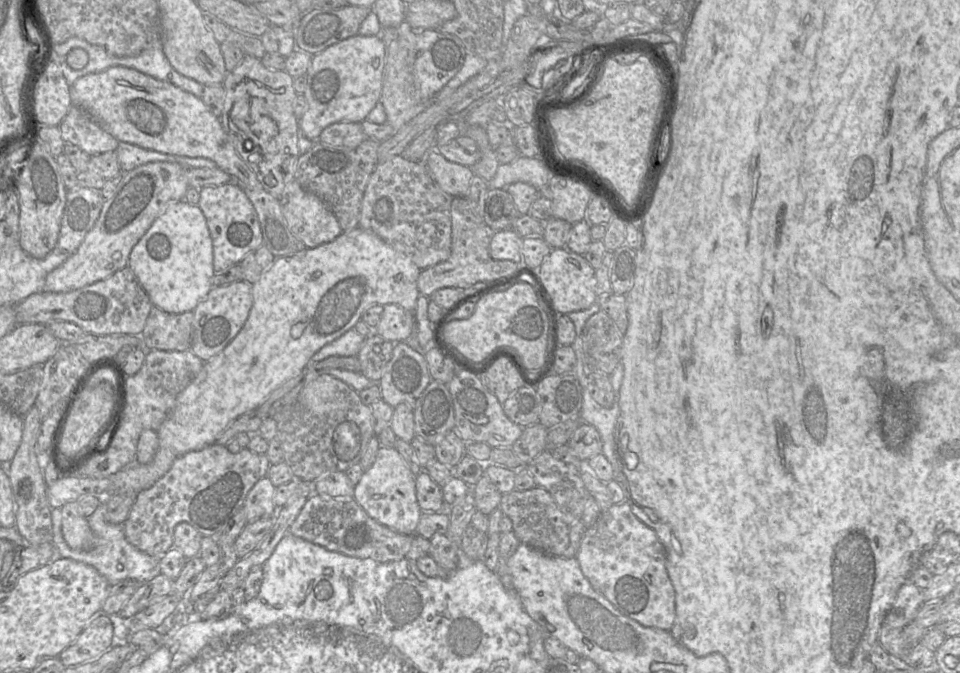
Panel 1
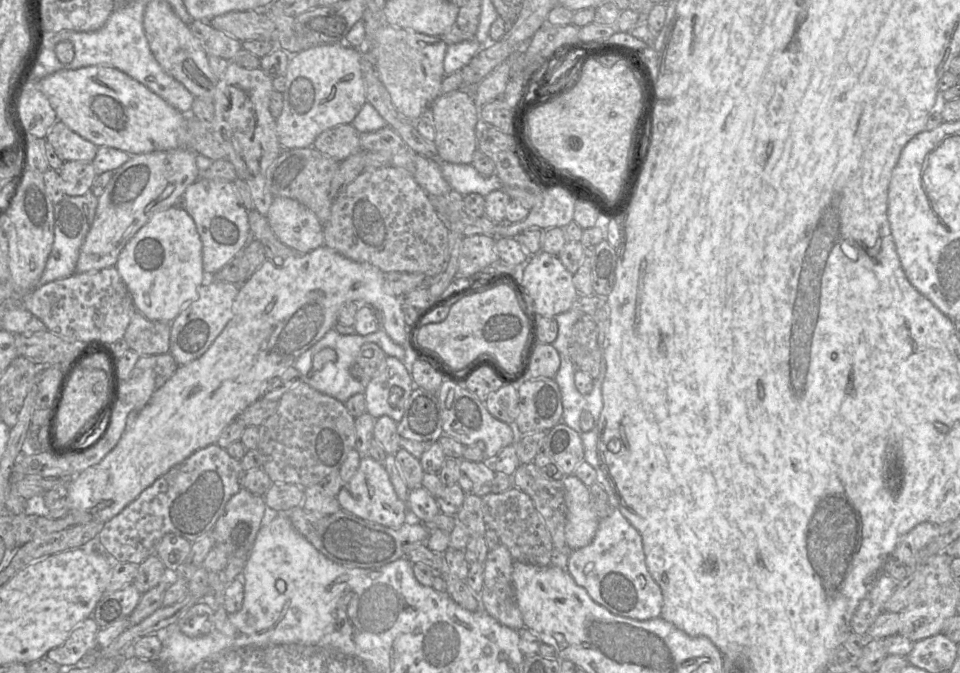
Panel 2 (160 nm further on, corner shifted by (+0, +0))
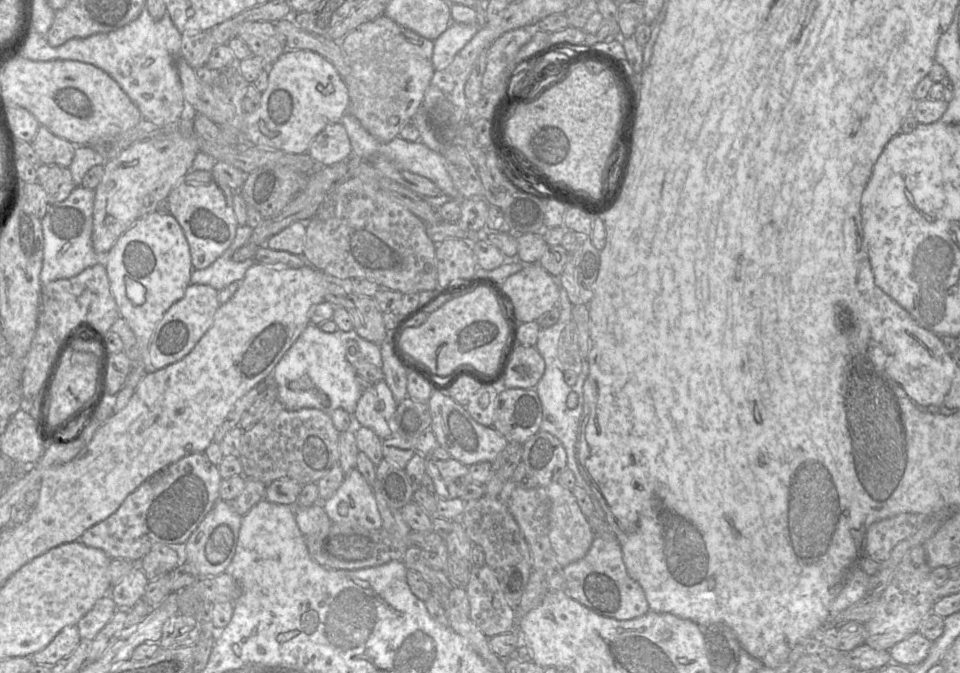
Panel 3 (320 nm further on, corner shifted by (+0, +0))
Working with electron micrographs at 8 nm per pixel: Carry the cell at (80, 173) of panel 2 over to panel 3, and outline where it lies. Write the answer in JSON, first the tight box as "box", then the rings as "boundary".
{"box":[37,164,77,205],"boundary":[[[42,164],[37,168],[37,182],[47,194],[49,205],[62,202],[77,187],[67,167]]]}

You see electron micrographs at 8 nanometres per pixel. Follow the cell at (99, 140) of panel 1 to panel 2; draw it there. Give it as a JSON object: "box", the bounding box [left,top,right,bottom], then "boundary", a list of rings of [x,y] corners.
{"box":[45,121,98,162],"boundary":[[[59,121],[52,126],[45,139],[64,162],[92,162],[98,150],[98,146]]]}

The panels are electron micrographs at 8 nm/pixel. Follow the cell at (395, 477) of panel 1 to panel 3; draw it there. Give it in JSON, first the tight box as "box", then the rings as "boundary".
{"box":[321,469,382,530],"boundary":[[[357,469],[348,473],[336,493],[321,503],[333,523],[369,530],[382,529],[382,518],[372,486]]]}

